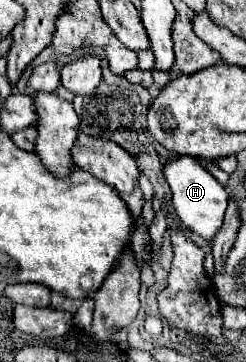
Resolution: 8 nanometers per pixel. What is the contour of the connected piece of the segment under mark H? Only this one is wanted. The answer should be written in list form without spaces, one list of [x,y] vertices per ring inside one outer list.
[[[193,157],[169,159],[163,167],[163,175],[173,191],[173,207],[177,211],[179,219],[183,221],[183,225],[187,229],[191,229],[193,233],[211,241],[223,223],[223,215],[225,215],[225,209],[229,203],[229,197],[227,197],[227,191],[223,189],[223,185],[217,183],[217,179],[211,173],[207,173],[201,167],[201,163]]]

